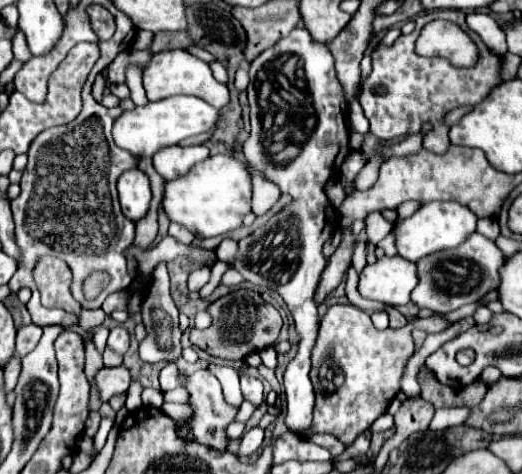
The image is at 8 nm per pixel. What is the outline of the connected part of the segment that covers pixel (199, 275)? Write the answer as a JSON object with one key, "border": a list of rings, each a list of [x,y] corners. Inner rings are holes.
{"border":[[[199,267],[189,275],[189,291],[199,291],[205,283],[209,283],[211,269],[209,267]]]}

